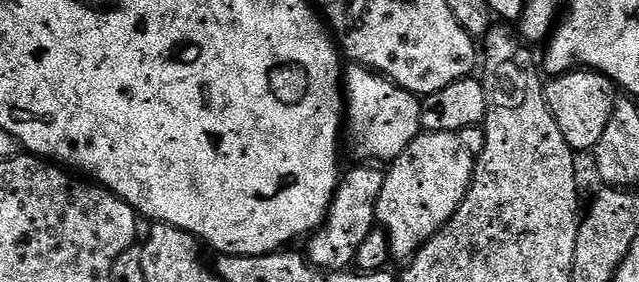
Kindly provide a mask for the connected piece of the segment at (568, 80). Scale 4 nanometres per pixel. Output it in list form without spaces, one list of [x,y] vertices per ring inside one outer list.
[[[578,67],[571,73],[550,76],[545,81],[545,98],[551,115],[555,115],[555,123],[559,123],[559,131],[563,131],[563,139],[567,139],[567,143],[575,151],[591,151],[597,146],[607,123],[615,115],[619,89],[610,77]]]

